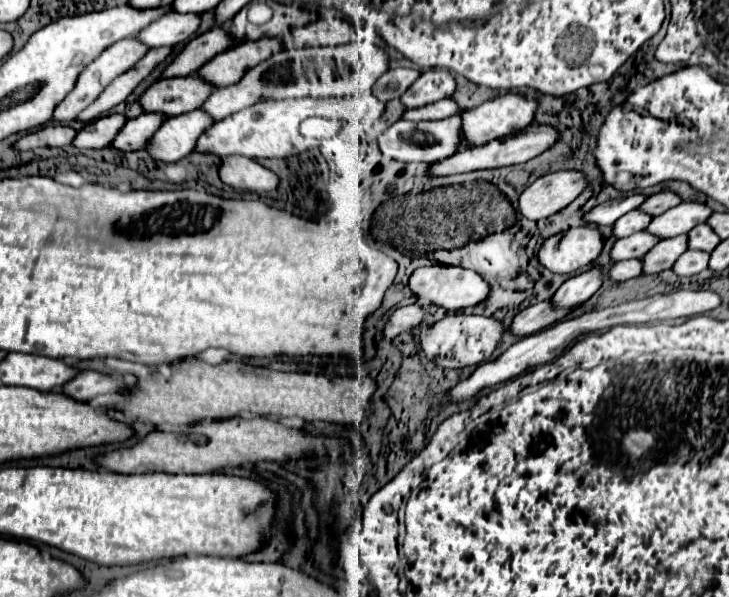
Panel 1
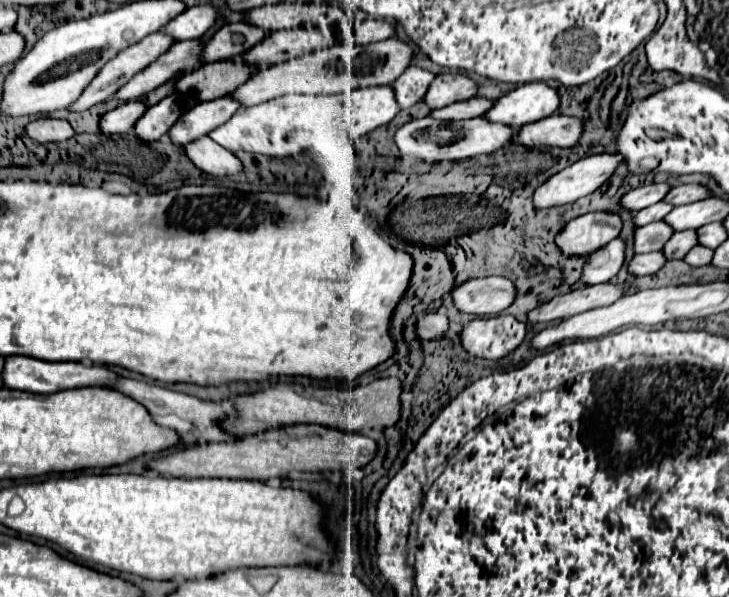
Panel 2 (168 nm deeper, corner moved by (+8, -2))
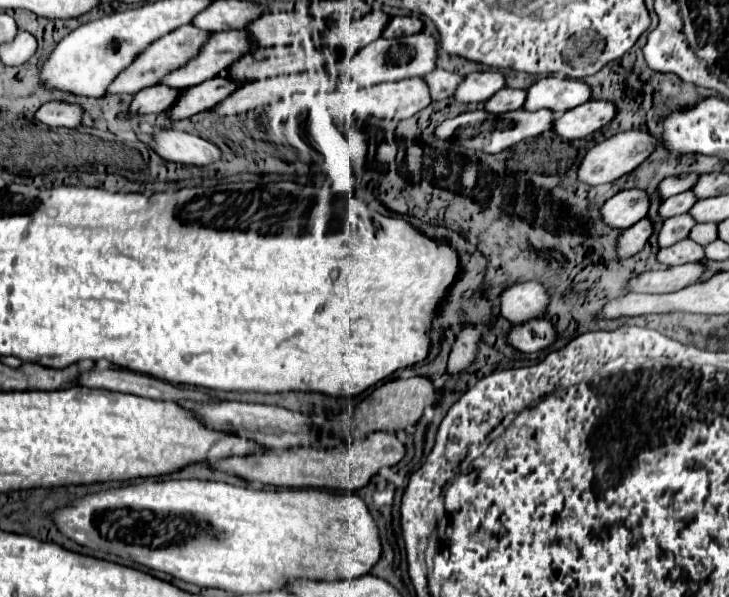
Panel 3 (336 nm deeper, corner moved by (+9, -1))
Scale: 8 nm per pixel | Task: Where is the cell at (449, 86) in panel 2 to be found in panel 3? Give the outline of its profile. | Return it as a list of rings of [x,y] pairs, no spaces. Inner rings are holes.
[[[487,70],[487,72],[473,72],[469,74],[463,84],[457,88],[455,98],[465,104],[479,104],[489,100],[495,92],[505,88],[505,76],[499,70]]]

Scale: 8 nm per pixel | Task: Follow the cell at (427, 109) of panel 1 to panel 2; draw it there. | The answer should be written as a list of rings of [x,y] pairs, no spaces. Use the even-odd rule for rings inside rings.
[[[472,97],[468,101],[456,101],[452,105],[434,109],[430,113],[430,117],[434,117],[434,119],[470,119],[470,117],[478,117],[480,113],[484,113],[484,109],[488,109],[488,99]]]

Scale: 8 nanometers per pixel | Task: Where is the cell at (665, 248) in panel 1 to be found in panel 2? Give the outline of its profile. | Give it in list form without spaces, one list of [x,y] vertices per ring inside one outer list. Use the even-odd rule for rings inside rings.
[[[676,231],[668,243],[664,245],[662,253],[666,257],[666,261],[674,261],[674,259],[682,259],[694,245],[696,245],[696,231]]]

